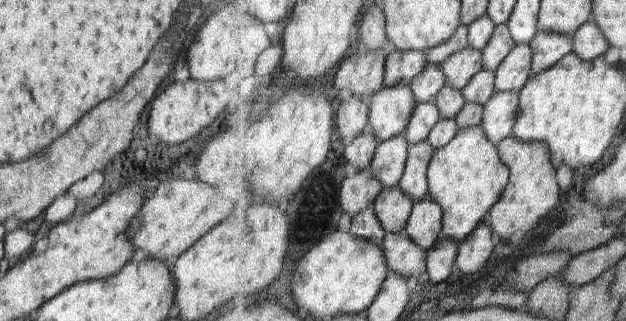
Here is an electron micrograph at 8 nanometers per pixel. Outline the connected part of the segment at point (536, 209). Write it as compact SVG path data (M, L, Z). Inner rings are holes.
M515 135L509 136L499 144L503 160L513 170L512 183L509 184L501 201L493 207L490 215L486 217L487 224L492 224L495 231L503 239L517 239L530 229L535 229L543 217L551 215L551 211L561 205L563 188L559 183L557 171L559 169L553 162L551 144L545 141L527 141Z

